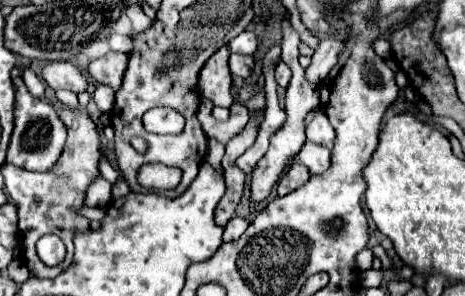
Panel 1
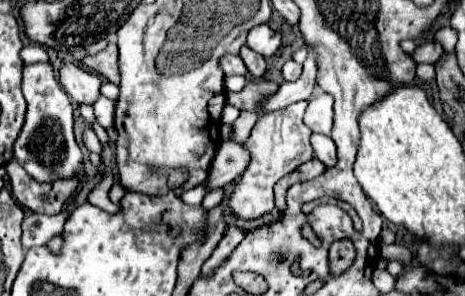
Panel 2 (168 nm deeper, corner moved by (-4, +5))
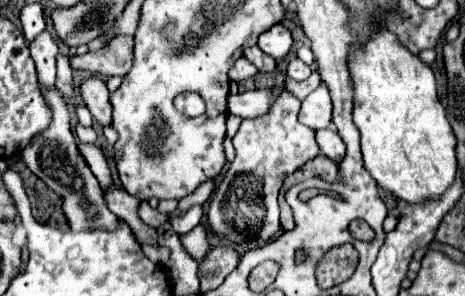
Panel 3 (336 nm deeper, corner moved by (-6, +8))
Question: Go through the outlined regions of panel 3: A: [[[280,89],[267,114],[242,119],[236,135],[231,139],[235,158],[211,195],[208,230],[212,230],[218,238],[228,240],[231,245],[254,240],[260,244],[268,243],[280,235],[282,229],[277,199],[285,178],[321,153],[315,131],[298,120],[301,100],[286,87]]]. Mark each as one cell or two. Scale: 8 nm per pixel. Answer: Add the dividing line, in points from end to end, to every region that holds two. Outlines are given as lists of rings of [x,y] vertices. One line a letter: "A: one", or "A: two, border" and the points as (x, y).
A: one

